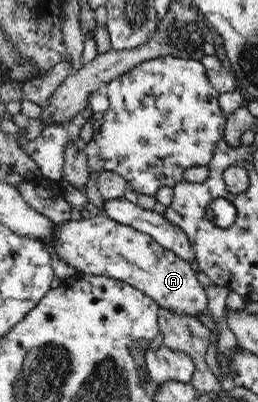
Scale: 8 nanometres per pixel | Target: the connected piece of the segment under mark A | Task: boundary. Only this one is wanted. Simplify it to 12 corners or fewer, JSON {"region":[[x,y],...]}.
{"region":[[107,215],[55,224],[51,253],[176,315],[209,313],[190,264]]}

